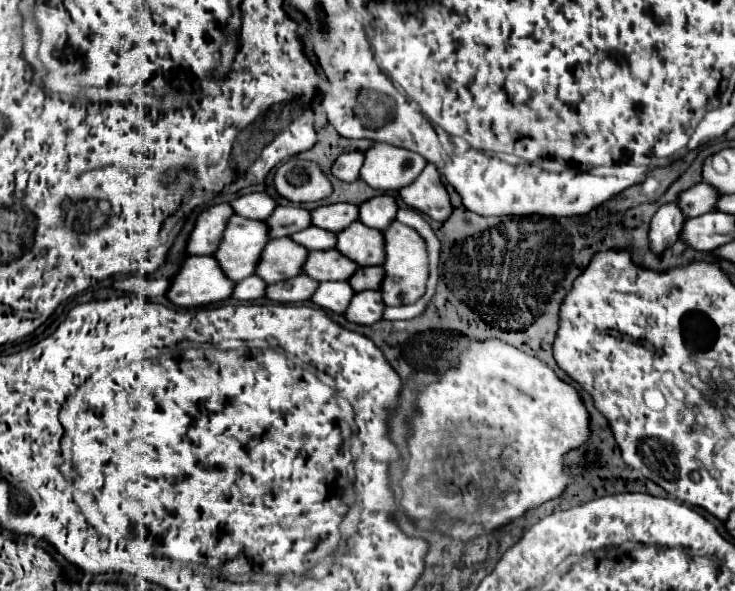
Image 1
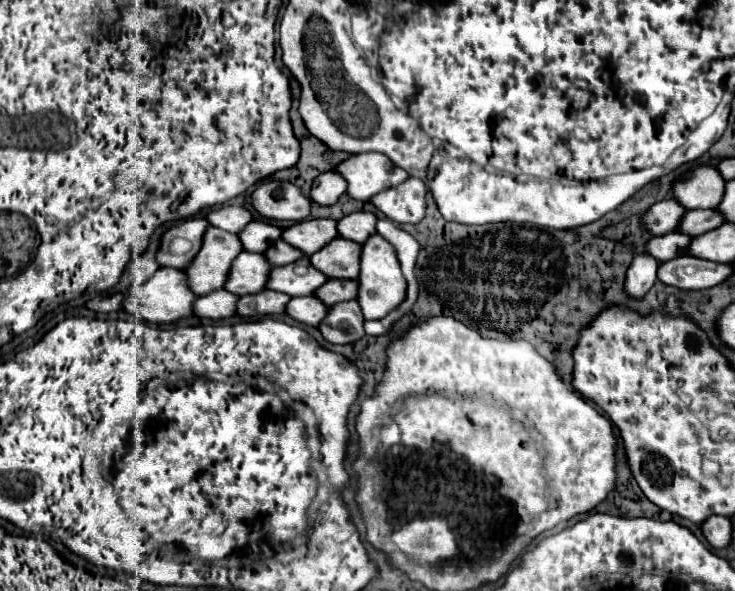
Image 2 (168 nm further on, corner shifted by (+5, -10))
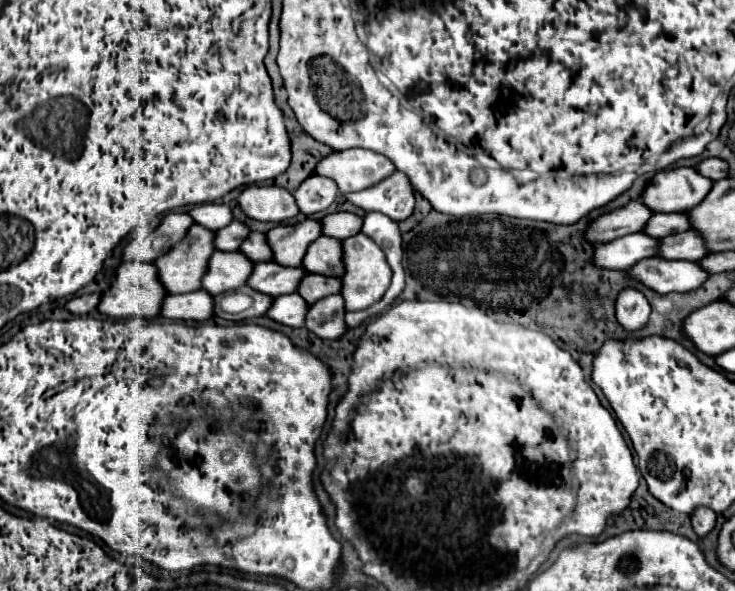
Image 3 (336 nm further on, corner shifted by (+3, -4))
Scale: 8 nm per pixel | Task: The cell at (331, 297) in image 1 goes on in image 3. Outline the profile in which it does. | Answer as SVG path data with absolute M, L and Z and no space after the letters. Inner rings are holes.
M285 294L273 298L273 306L267 310L267 316L283 326L301 328L305 322L305 308L309 308L309 304L299 294Z

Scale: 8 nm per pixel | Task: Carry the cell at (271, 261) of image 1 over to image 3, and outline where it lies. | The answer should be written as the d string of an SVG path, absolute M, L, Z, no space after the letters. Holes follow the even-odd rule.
M213 252L209 258L209 268L201 286L211 296L217 296L225 290L235 290L245 286L245 278L249 278L249 270L253 270L253 262L249 262L241 252Z

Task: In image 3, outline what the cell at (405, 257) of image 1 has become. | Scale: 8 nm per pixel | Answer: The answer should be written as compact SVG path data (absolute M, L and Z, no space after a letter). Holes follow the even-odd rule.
M365 234L345 238L341 242L341 248L345 264L345 274L341 276L341 296L345 302L345 310L363 310L365 306L371 306L373 302L381 300L385 290L389 288L389 264L385 262L385 254L381 254L381 248L371 238L365 238Z

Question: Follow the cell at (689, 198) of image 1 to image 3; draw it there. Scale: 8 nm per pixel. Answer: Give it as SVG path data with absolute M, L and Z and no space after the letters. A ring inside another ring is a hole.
M631 200L625 206L621 206L613 212L605 212L599 218L595 218L587 226L583 238L591 244L601 244L601 242L619 238L623 234L635 234L635 232L643 230L645 220L649 220L651 214L653 212L647 206L643 206L637 200Z

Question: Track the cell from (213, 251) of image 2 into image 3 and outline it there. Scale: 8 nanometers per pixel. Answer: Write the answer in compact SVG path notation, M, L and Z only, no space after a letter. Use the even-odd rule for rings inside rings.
M191 226L185 234L185 238L175 244L169 252L161 254L153 264L157 266L157 276L161 286L167 294L183 294L183 292L195 292L201 288L201 278L207 270L207 262L213 254L213 232L205 230L203 226Z

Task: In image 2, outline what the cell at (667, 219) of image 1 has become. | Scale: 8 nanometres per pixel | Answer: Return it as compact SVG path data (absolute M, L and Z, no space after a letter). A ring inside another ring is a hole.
M649 252L635 254L635 258L627 270L625 292L633 298L641 298L655 284L657 268L659 268L659 260L655 260Z

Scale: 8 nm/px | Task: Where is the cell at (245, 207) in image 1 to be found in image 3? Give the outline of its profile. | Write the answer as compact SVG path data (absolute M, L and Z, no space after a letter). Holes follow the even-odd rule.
M201 204L189 210L189 216L195 224L207 230L219 230L233 220L231 208L227 204Z

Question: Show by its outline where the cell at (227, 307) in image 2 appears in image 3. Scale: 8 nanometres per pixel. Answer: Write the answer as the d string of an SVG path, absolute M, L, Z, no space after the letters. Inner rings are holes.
M205 290L187 294L169 294L161 304L161 316L169 320L195 320L205 322L213 318L213 296Z

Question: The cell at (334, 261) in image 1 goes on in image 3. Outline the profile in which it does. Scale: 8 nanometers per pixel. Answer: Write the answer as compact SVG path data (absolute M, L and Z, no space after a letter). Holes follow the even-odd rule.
M259 262L253 266L247 286L261 292L261 294L275 298L281 294L297 292L297 286L303 276L305 276L303 268L289 270L285 266L277 266L275 262Z

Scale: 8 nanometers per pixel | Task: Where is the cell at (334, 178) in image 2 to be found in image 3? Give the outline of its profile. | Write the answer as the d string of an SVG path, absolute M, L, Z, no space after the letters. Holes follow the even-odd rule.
M313 174L299 186L299 190L293 196L299 206L299 212L305 216L311 216L327 210L333 204L337 192L339 190L333 180Z

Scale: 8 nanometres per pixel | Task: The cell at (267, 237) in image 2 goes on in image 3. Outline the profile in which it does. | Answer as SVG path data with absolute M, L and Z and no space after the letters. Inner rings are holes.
M231 222L229 226L215 232L215 238L213 238L215 250L225 250L225 252L239 250L241 242L245 240L245 234L249 234L249 230L241 222Z

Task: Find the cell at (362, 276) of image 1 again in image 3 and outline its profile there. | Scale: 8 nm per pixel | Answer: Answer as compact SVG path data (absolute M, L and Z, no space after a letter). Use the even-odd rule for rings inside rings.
M305 274L299 282L299 288L297 288L297 294L313 304L325 296L331 296L331 294L339 294L341 290L341 280L339 278L327 278L327 276L317 276L317 274Z

